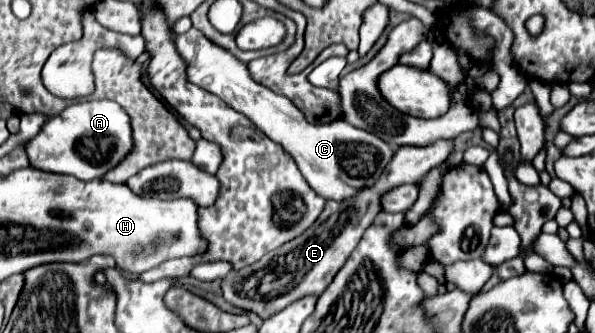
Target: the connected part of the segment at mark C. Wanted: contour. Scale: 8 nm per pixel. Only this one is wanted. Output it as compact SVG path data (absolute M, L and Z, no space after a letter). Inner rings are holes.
M190 28L186 34L176 38L176 50L188 64L188 80L216 96L228 106L246 114L270 140L278 142L296 160L302 176L308 180L312 190L326 200L348 200L362 188L378 182L380 172L392 158L392 148L378 136L360 130L346 120L338 118L328 124L310 124L302 112L280 94L256 84L248 74L244 62L232 56L228 50L212 44L200 30Z

